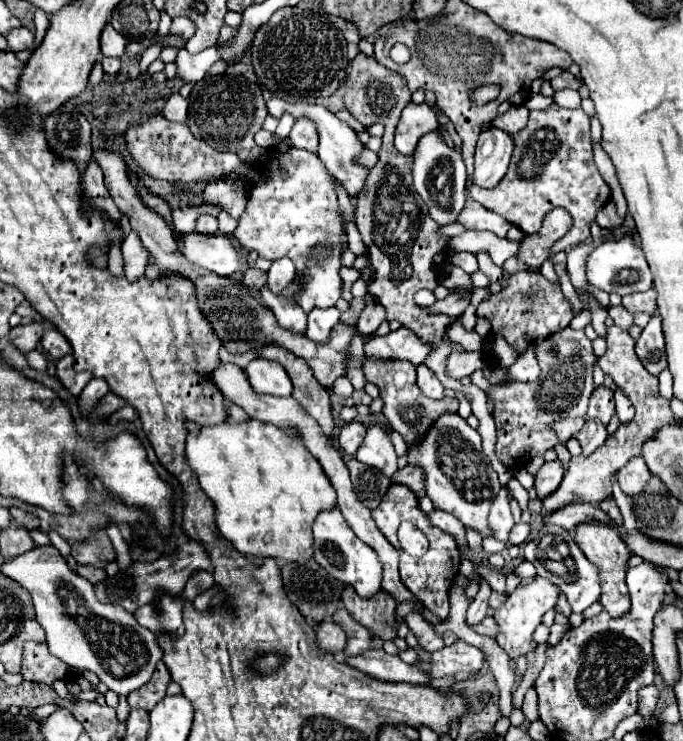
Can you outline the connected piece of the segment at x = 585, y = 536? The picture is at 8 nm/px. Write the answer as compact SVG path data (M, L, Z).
M581 524L575 532L575 542L583 550L583 554L599 568L599 578L601 578L601 598L599 602L611 616L623 616L629 612L629 592L625 586L625 572L627 572L627 560L629 560L629 548L621 540L619 532L615 528L609 528L609 524Z

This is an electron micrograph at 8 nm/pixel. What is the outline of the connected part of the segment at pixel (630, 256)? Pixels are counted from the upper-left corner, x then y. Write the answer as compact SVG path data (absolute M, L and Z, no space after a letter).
M625 236L619 242L599 244L587 256L587 282L591 286L595 286L597 290L617 292L619 296L627 296L627 294L649 290L651 288L651 272L649 272L649 266L645 266L645 256L643 256L641 248L635 246L629 236Z

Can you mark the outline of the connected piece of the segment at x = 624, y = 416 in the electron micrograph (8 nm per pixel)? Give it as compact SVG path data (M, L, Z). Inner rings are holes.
M615 390L615 402L617 402L617 416L619 416L621 424L631 422L635 416L635 408L631 406L629 398L621 390Z

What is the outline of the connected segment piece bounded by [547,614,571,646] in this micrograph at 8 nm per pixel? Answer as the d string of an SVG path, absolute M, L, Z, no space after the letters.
M557 614L557 616L555 616L555 622L553 622L553 626L551 626L551 634L549 634L549 638L547 638L547 644L549 644L549 646L557 644L557 642L561 640L561 636L565 636L565 632L567 632L569 628L571 628L569 620L567 620L563 614Z

